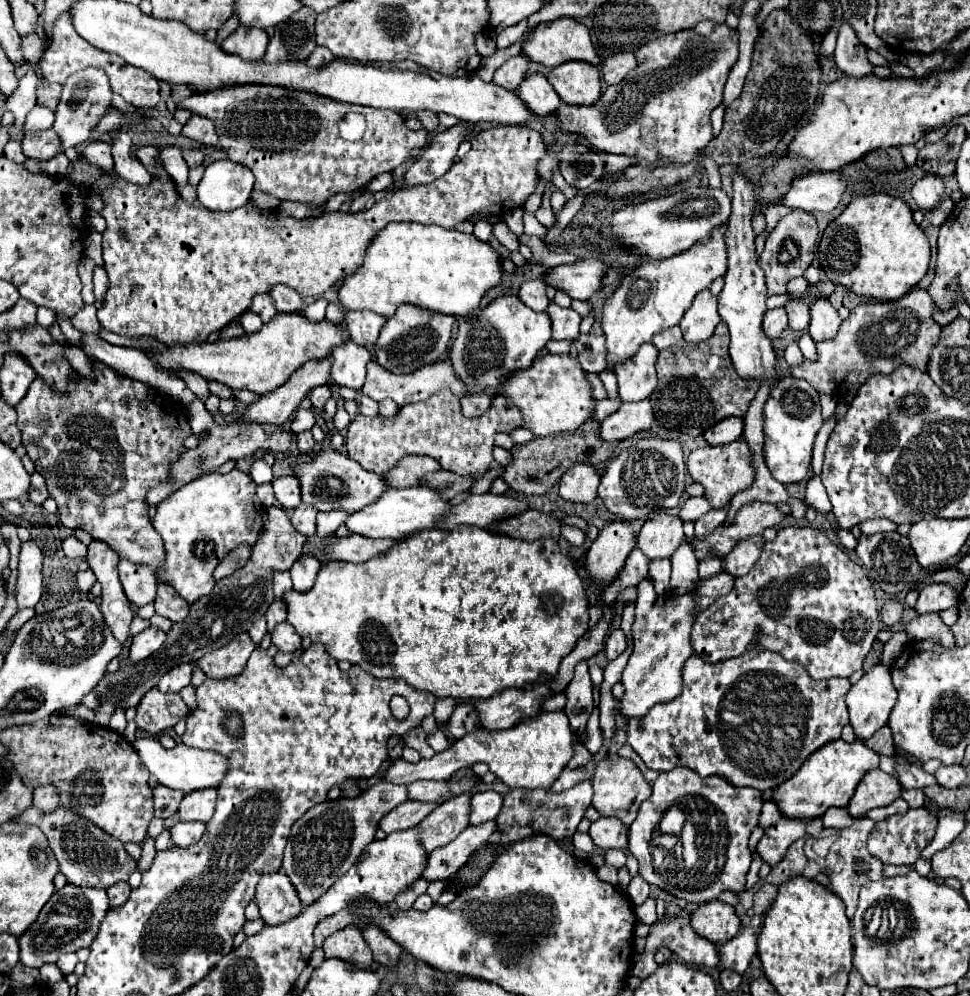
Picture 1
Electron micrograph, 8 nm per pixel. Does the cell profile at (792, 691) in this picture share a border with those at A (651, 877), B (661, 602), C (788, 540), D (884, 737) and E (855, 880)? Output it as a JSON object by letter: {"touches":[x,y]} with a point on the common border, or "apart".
{"A":{"touches":[712,775]},"B":{"touches":[669,700]},"C":{"touches":[773,651]},"D":"apart","E":"apart"}

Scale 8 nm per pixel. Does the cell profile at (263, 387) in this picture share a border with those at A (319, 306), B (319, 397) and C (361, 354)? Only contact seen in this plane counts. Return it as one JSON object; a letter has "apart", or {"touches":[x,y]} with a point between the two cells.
{"A":{"touches":[309,319]},"B":"apart","C":{"touches":[338,345]}}

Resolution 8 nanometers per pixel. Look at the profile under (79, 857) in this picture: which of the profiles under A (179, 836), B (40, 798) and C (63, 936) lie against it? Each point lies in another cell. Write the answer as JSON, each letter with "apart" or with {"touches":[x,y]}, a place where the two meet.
{"A":"apart","B":{"touches":[43,810]},"C":{"touches":[85,886]}}

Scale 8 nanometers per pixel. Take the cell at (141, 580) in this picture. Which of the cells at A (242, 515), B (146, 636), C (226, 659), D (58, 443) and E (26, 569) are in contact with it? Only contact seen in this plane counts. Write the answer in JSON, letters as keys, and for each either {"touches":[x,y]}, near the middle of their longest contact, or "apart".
{"A":{"touches":[155,577]},"B":"apart","C":"apart","D":{"touches":[137,564]},"E":"apart"}

